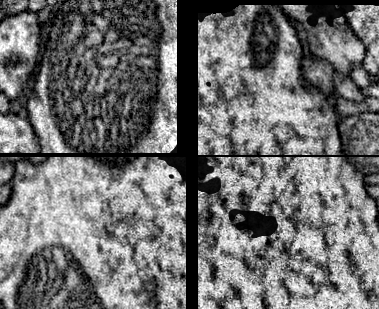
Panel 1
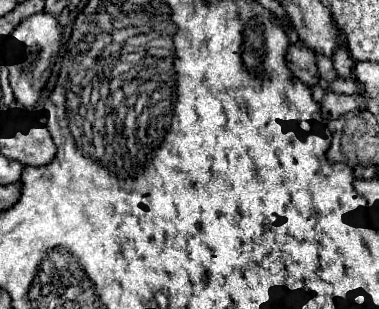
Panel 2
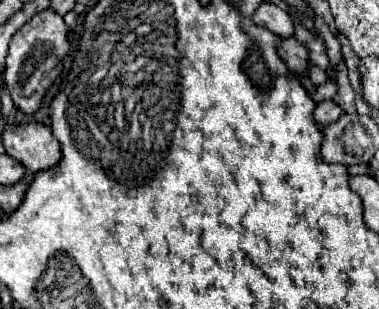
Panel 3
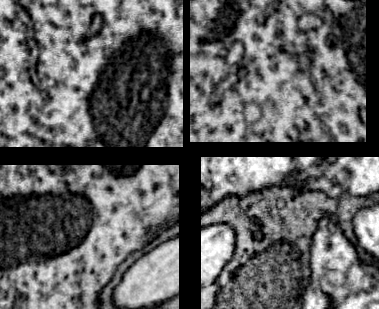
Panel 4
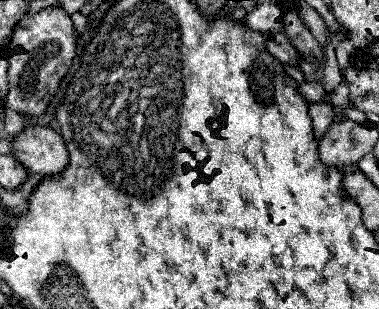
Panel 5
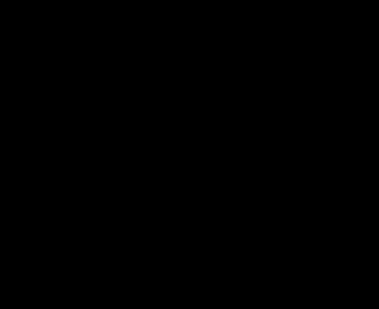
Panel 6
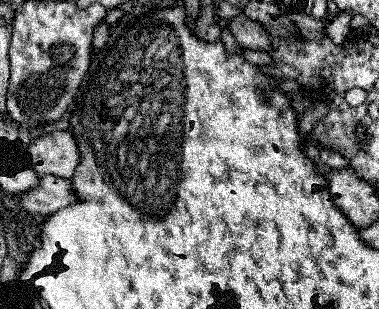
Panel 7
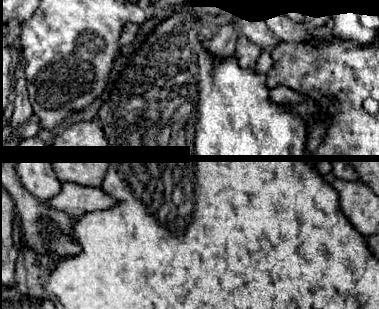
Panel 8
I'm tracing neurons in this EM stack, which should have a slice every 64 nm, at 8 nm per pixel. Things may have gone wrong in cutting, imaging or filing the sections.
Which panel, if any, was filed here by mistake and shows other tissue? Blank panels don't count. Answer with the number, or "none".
4

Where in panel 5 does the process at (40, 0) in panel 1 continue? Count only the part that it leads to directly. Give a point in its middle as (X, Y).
(73, 0)

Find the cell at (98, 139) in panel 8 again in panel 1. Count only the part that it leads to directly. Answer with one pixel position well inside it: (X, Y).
(4, 135)

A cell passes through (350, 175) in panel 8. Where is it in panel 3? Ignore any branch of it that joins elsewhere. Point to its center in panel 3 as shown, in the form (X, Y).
(334, 151)

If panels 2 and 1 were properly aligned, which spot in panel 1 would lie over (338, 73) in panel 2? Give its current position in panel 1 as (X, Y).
(346, 78)

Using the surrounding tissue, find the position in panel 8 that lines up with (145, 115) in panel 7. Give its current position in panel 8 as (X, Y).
(164, 105)

